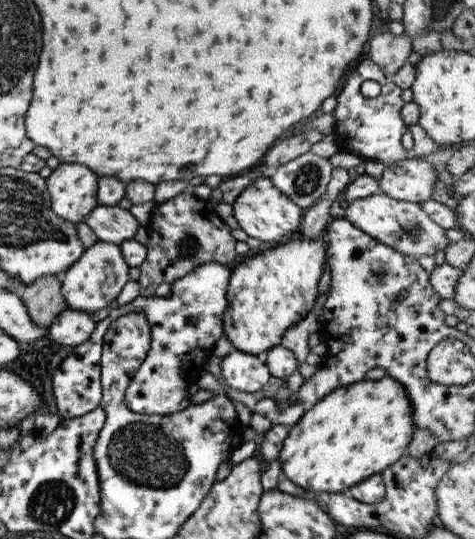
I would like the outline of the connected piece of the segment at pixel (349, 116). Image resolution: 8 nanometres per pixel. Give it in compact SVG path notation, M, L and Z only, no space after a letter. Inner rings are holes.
M367 56L361 57L344 77L336 94L338 104L333 110L336 116L334 135L339 151L357 154L364 159L380 159L384 164L406 159L408 152L402 146L402 135L408 133L409 126L404 124L400 116L405 104L400 97L402 91L375 61ZM368 79L380 83L381 93L377 97L368 98L360 92L360 85Z

